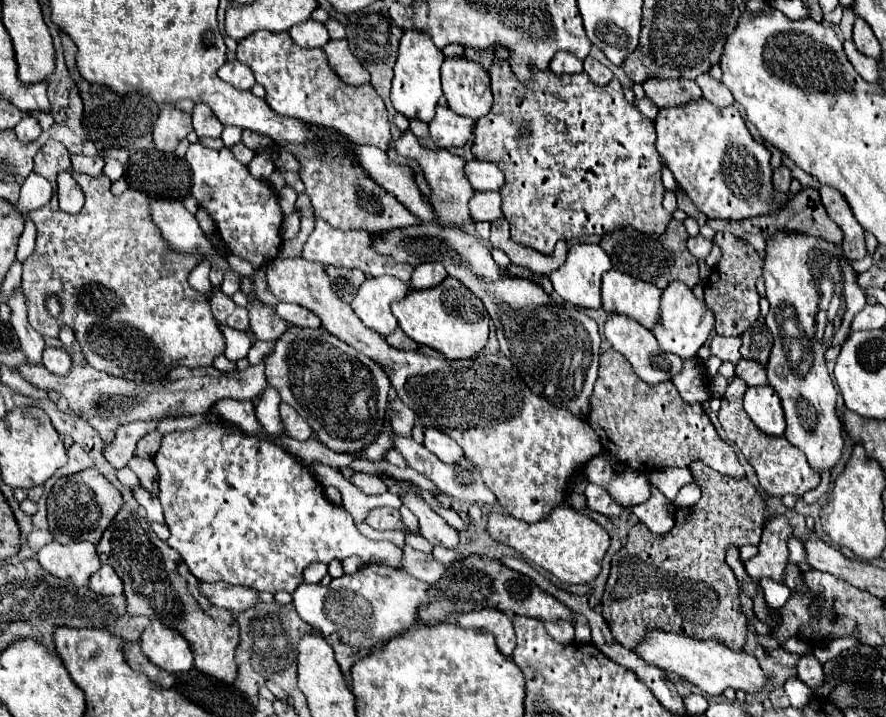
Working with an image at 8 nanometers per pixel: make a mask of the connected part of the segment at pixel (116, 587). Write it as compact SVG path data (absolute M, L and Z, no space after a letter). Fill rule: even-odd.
M101 565L101 569L89 579L89 587L91 591L95 591L97 595L121 595L123 593L123 583L117 577L117 573L107 567Z

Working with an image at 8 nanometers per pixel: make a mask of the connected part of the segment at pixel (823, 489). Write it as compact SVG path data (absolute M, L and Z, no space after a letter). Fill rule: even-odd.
M831 472L822 473L820 484L815 489L806 492L803 495L802 499L808 504L817 502L829 490L831 483L831 474Z

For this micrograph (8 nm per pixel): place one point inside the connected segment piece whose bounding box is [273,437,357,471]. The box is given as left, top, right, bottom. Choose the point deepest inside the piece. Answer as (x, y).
(311, 450)

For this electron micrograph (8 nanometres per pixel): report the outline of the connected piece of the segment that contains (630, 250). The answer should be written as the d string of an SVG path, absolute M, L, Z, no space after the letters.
M673 219L667 225L667 231L663 235L647 235L627 227L627 229L619 229L609 235L603 235L599 245L603 247L603 251L607 251L617 271L625 271L637 279L649 281L657 285L659 289L665 289L671 281L683 281L687 287L695 287L699 283L699 269L697 269L697 259L685 247L687 239L689 235L683 223Z

